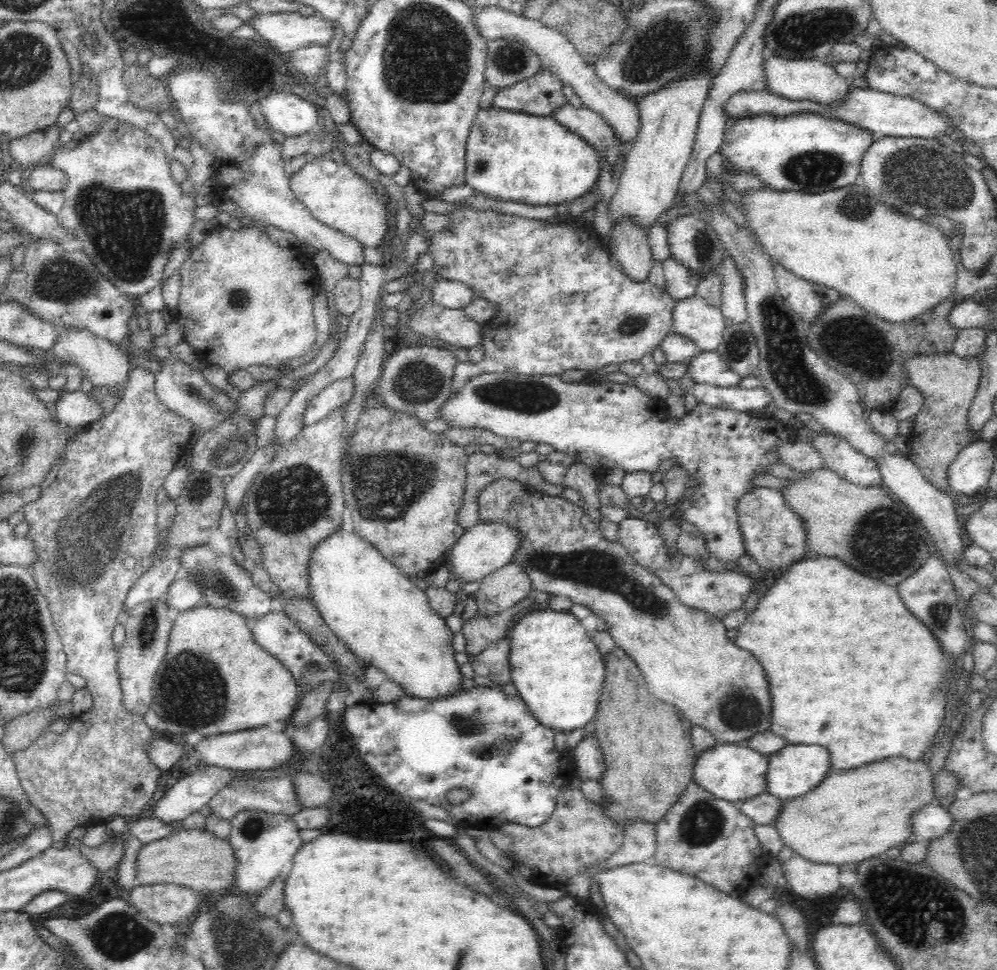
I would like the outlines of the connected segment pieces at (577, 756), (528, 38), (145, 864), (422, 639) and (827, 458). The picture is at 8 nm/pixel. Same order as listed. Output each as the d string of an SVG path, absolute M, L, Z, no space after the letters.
M596 732L586 734L571 748L574 754L575 771L580 780L597 780L605 773L604 753L602 752Z
M486 7L473 10L473 18L475 28L479 30L479 34L485 38L487 42L498 40L510 40L526 45L530 51L541 60L544 69L548 69L552 74L567 86L573 89L574 95L580 98L583 107L586 107L593 112L601 114L605 118L606 123L610 124L618 139L622 141L622 150L626 152L635 141L635 136L639 131L640 112L638 106L631 102L630 97L620 94L604 84L595 73L593 65L588 64L575 47L561 33L558 33L552 28L548 28L542 24L540 20L529 20L522 18L499 7Z
M182 829L164 838L142 844L136 861L136 882L144 885L182 885L192 891L226 890L234 883L236 855L229 840L220 839L208 831Z
M343 520L341 528L335 531L334 534L326 536L326 539L322 540L322 543L319 543L318 547L315 547L312 554L310 554L308 572L306 572L309 577L310 602L314 603L314 606L318 609L318 613L324 619L324 623L338 637L338 640L341 640L358 659L385 672L390 680L396 682L396 684L400 684L404 688L404 692L407 695L415 696L415 698L442 698L442 696L454 695L456 692L460 692L458 688L460 688L460 680L463 677L460 675L460 670L458 669L460 664L454 661L455 651L452 647L453 632L448 629L444 618L438 616L438 613L430 608L427 595L424 591L419 590L410 578L398 572L398 568L390 563L389 560L383 558L383 555L377 548L366 543L362 538L359 538L353 528L354 526L348 520Z
M826 429L824 432L811 430L810 437L806 442L820 454L824 469L836 472L842 480L850 482L859 488L868 488L870 486L881 487L883 485L877 463L854 450L854 448L851 448L848 441L845 441L842 437L826 431Z

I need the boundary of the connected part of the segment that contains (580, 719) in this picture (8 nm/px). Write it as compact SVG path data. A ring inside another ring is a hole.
M540 608L520 616L509 632L510 680L530 714L556 732L584 729L597 713L605 661L578 618L567 611Z

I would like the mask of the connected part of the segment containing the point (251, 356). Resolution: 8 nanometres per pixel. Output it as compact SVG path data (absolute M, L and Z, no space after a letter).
M256 226L237 230L211 227L203 242L191 249L178 274L181 287L173 321L207 364L218 365L227 373L252 371L257 366L280 368L287 360L311 354L317 333L312 298L320 286L312 257L300 247L278 246Z

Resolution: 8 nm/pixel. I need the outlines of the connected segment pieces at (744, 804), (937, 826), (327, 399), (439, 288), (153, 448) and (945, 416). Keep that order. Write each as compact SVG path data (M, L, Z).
M765 791L760 792L758 796L752 796L752 798L746 798L746 800L738 800L735 804L740 813L750 817L752 822L770 825L776 820L784 801Z
M938 803L926 804L910 812L910 836L920 834L924 838L938 838L952 826L952 815Z
M353 377L343 378L322 389L304 409L302 428L324 420L340 404L346 404L354 394Z
M436 278L429 287L429 290L430 302L451 309L462 309L475 297L472 289L469 289L458 281L446 279Z
M132 366L128 370L126 376L126 386L122 390L123 397L116 405L116 408L107 414L104 418L89 424L86 430L74 440L74 444L70 444L66 448L66 460L60 466L56 480L49 487L46 488L38 499L24 504L22 512L24 521L28 524L29 530L26 535L32 541L34 549L36 549L36 558L34 562L27 568L30 573L34 575L34 581L38 582L37 588L40 588L42 595L48 600L50 610L52 610L52 618L54 618L54 626L56 632L60 637L64 652L67 656L67 672L78 674L86 680L85 688L92 696L92 706L87 712L83 712L80 717L76 719L76 723L72 725L72 729L64 732L64 734L54 734L47 729L42 732L42 735L36 739L30 746L25 749L13 752L14 766L20 778L20 785L22 791L26 792L26 797L30 800L30 804L40 809L42 817L46 819L46 826L49 826L52 831L52 838L54 841L64 839L64 836L71 832L76 827L88 827L98 823L105 823L111 816L121 816L128 818L129 816L142 816L148 810L148 804L152 802L152 794L156 790L158 778L162 774L160 770L152 761L150 756L146 755L146 748L150 744L150 740L154 740L149 726L147 726L142 718L142 715L134 715L126 711L122 707L122 688L120 688L120 677L118 677L117 660L119 656L118 648L112 640L116 619L118 614L122 611L122 602L126 600L128 592L133 588L133 585L138 582L139 578L153 565L154 546L156 546L156 528L157 528L157 505L156 495L158 490L165 484L166 478L170 472L176 468L176 463L182 457L188 454L189 447L193 443L193 432L195 428L193 424L177 412L166 408L164 403L160 402L157 397L157 392L154 391L154 373L144 369L143 367Z
M953 351L910 356L910 359L905 361L904 372L906 379L908 379L908 385L916 387L923 398L922 411L912 418L912 428L906 437L906 440L912 445L908 459L916 464L927 482L946 494L952 492L950 481L948 481L950 464L957 458L962 449L977 440L975 432L968 426L967 414L979 387L981 370L979 357L956 356Z

